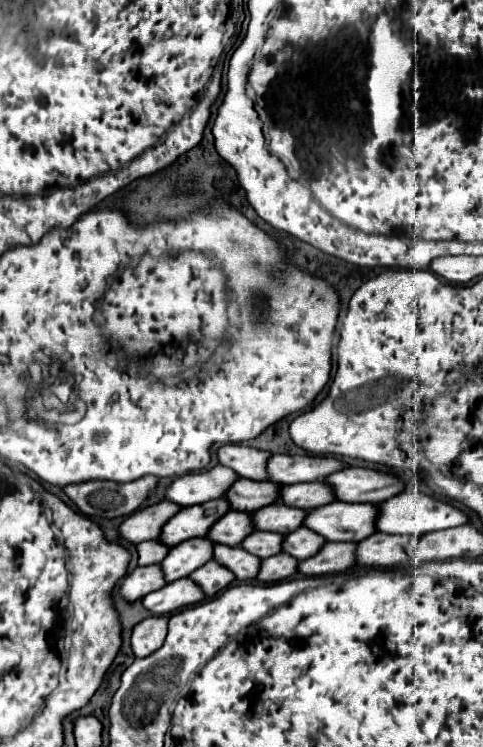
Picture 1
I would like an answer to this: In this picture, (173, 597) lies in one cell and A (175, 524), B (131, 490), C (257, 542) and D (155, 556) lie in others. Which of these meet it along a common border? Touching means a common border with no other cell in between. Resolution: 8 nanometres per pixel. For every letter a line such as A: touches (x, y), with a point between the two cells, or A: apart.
A: apart
B: apart
C: apart
D: apart

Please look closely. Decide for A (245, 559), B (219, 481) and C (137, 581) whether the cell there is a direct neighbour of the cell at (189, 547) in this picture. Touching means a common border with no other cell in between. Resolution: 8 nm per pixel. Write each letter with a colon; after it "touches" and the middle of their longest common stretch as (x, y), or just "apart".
A: touches (212, 551)
B: apart
C: touches (162, 573)

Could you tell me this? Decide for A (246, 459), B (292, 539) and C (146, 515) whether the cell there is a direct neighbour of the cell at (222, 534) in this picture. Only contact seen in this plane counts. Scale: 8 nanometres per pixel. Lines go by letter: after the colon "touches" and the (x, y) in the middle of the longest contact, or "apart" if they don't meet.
A: apart
B: apart
C: apart

